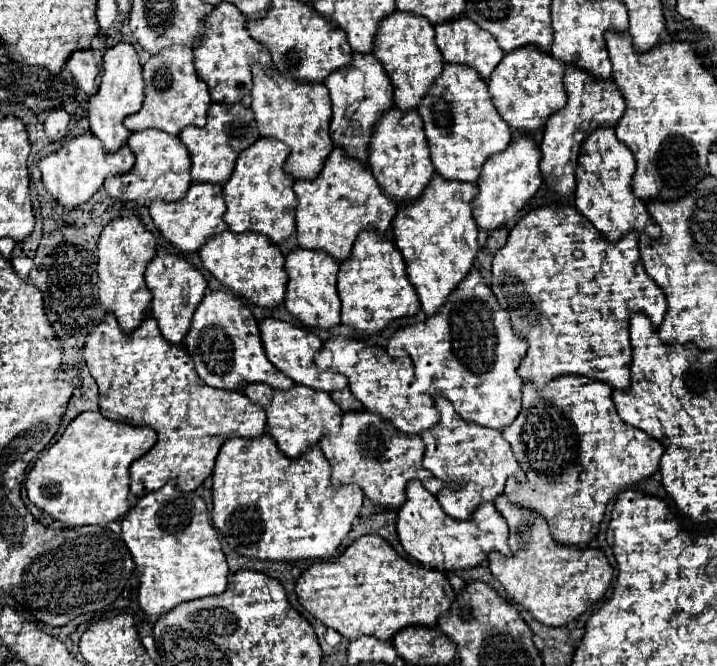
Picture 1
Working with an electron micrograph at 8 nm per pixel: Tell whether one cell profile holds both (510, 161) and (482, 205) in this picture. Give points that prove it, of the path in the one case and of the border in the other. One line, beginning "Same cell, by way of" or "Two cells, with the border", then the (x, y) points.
Same cell, by way of (492, 174)

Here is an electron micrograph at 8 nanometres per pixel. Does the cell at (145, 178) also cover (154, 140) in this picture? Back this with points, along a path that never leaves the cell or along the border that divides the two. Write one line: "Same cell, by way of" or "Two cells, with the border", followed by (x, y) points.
Same cell, by way of (151, 174)

